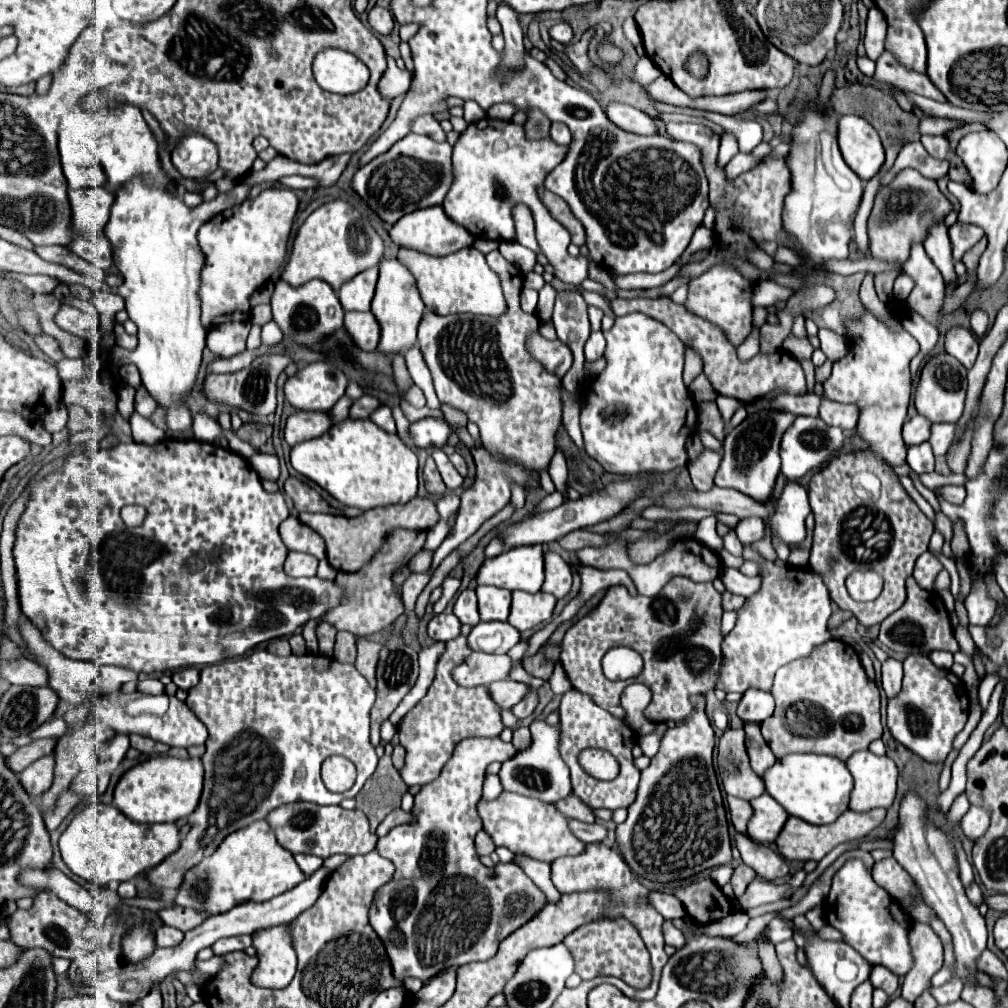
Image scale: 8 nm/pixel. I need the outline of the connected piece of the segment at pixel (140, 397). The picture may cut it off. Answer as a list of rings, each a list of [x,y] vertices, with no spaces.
[[[138,388],[138,390],[136,390],[134,408],[136,408],[138,414],[142,414],[144,418],[150,418],[150,416],[154,414],[156,406],[158,406],[158,404],[152,400],[152,396],[148,396],[148,390],[144,390],[144,388]]]

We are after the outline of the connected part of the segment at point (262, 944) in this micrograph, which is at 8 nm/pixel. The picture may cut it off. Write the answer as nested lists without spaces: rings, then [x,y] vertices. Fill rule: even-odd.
[[[290,924],[258,930],[252,934],[260,964],[252,974],[252,982],[262,988],[284,988],[296,972],[296,950],[290,934]]]

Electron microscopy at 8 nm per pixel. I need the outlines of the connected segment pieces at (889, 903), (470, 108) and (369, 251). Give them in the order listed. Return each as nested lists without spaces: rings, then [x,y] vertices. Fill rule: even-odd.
[[[860,858],[848,860],[834,874],[830,894],[824,900],[824,914],[828,924],[844,934],[846,944],[856,948],[870,964],[884,964],[898,976],[904,976],[912,968],[914,956],[908,940],[912,930],[910,916],[902,910],[898,900],[874,882],[872,872]]]
[[[464,102],[464,120],[470,124],[472,120],[476,120],[476,118],[482,118],[482,116],[486,116],[486,112],[482,110],[482,108],[476,108],[476,102]]]
[[[338,198],[316,208],[300,226],[290,254],[290,262],[282,272],[282,280],[292,286],[300,286],[308,280],[320,278],[328,282],[334,290],[338,290],[344,282],[348,282],[348,278],[354,278],[362,270],[376,266],[382,256],[384,240],[372,228],[370,220],[366,220],[352,204]]]

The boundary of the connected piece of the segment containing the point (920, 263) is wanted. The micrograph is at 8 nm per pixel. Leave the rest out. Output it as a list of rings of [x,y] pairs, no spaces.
[[[922,242],[912,244],[910,258],[902,264],[902,270],[914,280],[914,290],[910,292],[906,304],[926,322],[938,326],[942,320],[944,280],[938,268],[928,258]]]

